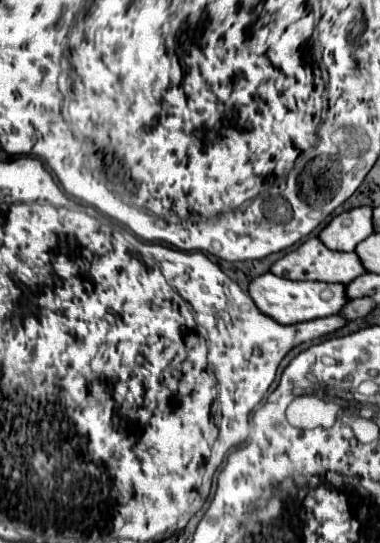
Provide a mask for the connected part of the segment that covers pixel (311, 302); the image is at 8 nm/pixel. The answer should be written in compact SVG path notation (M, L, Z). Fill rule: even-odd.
M264 273L264 275L256 277L250 283L248 293L264 315L276 319L278 323L286 323L286 325L300 323L300 321L310 321L310 319L318 319L318 317L338 315L342 311L342 307L348 303L344 283L288 281L288 279L282 279L282 277L274 275L274 273Z

